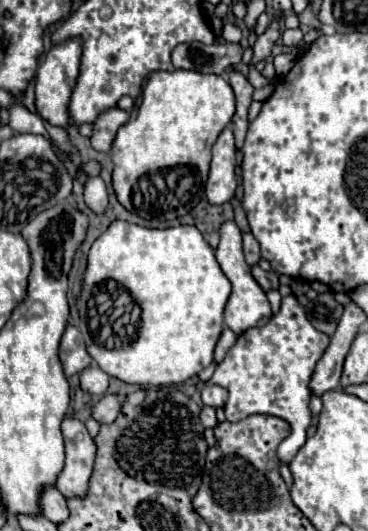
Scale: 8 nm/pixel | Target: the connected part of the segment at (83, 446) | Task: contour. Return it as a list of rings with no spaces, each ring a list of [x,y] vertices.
[[[74,417],[64,419],[62,435],[66,445],[66,463],[58,477],[56,489],[66,499],[86,497],[98,451],[96,441],[94,437],[90,437],[86,425]]]

